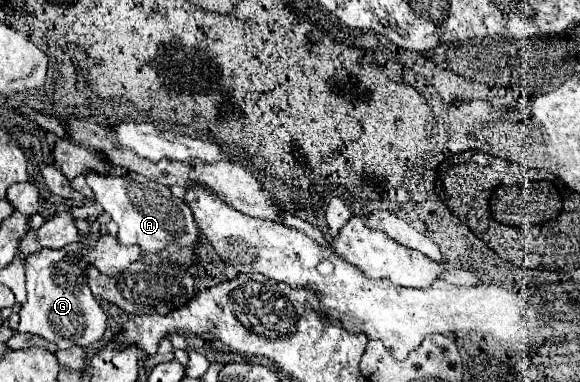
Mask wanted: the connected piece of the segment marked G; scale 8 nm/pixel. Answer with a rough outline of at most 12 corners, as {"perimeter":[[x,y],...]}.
{"perimeter":[[84,243],[26,259],[18,331],[70,349],[106,333]]}

